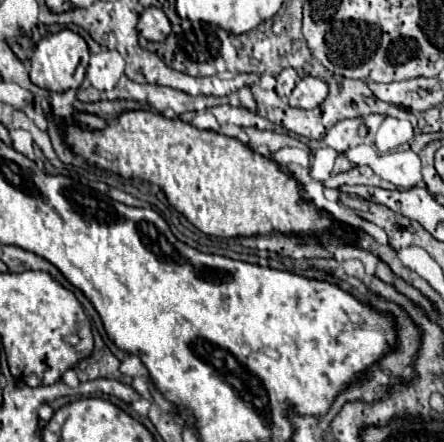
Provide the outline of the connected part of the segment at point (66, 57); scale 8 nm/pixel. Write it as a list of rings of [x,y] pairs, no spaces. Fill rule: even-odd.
[[[63,29],[59,33],[43,37],[35,45],[33,57],[29,61],[29,75],[37,87],[63,93],[67,89],[79,89],[81,87],[85,73],[87,73],[87,65],[89,65],[89,47],[87,47],[85,39],[81,35],[69,31],[69,29]]]

